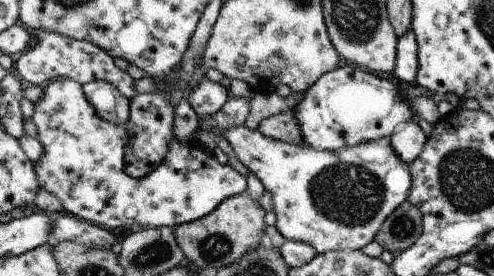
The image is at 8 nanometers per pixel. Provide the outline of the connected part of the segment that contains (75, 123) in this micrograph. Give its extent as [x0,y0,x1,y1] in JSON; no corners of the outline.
[32,78,246,232]

